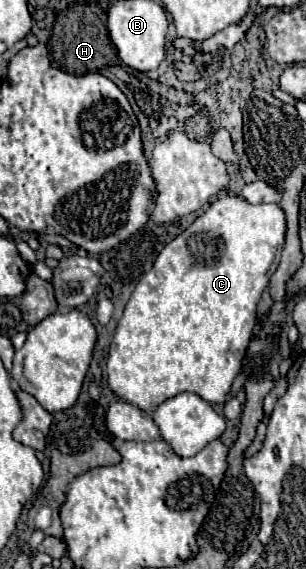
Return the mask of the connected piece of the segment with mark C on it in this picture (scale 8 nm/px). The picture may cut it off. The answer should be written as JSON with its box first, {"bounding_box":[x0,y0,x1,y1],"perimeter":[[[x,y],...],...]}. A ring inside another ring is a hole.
{"bounding_box":[107,195,285,411],"perimeter":[[[223,195],[217,201],[213,201],[209,205],[209,209],[193,221],[193,225],[189,229],[185,229],[171,243],[165,245],[165,249],[155,259],[153,269],[141,277],[135,291],[131,293],[131,299],[125,305],[125,311],[123,311],[123,315],[119,319],[119,325],[115,329],[115,337],[113,337],[111,347],[109,347],[109,359],[107,359],[107,383],[109,383],[109,389],[117,397],[121,397],[123,401],[127,401],[131,405],[137,405],[143,411],[155,411],[157,405],[161,405],[165,399],[175,397],[175,395],[185,393],[185,391],[199,395],[203,401],[207,401],[211,405],[225,403],[229,387],[231,387],[231,383],[235,381],[235,377],[241,371],[241,361],[243,361],[247,343],[249,343],[249,339],[253,335],[253,327],[255,327],[255,319],[257,319],[257,301],[259,301],[263,289],[267,287],[269,275],[275,273],[275,269],[279,267],[283,243],[285,243],[285,213],[279,209],[277,203],[251,205],[251,203],[243,201],[241,197],[231,197],[231,195]]]}

